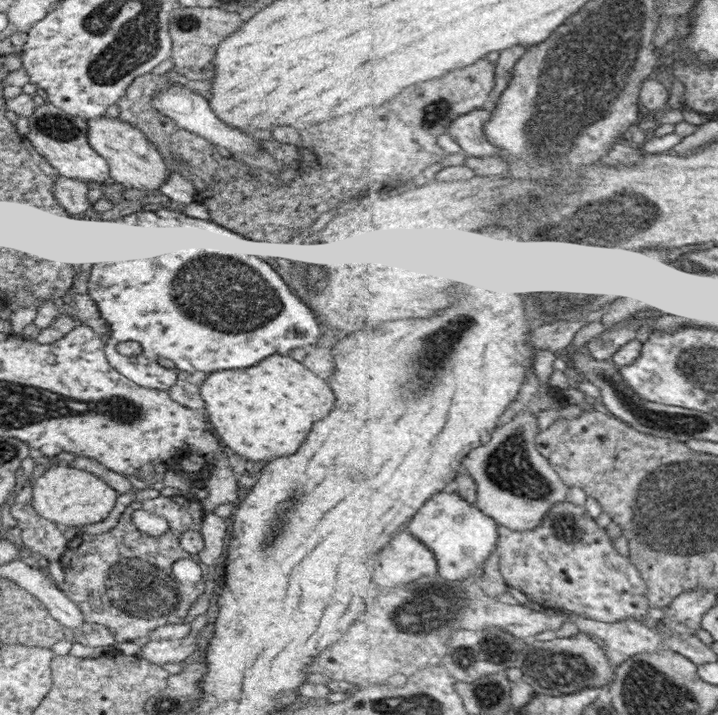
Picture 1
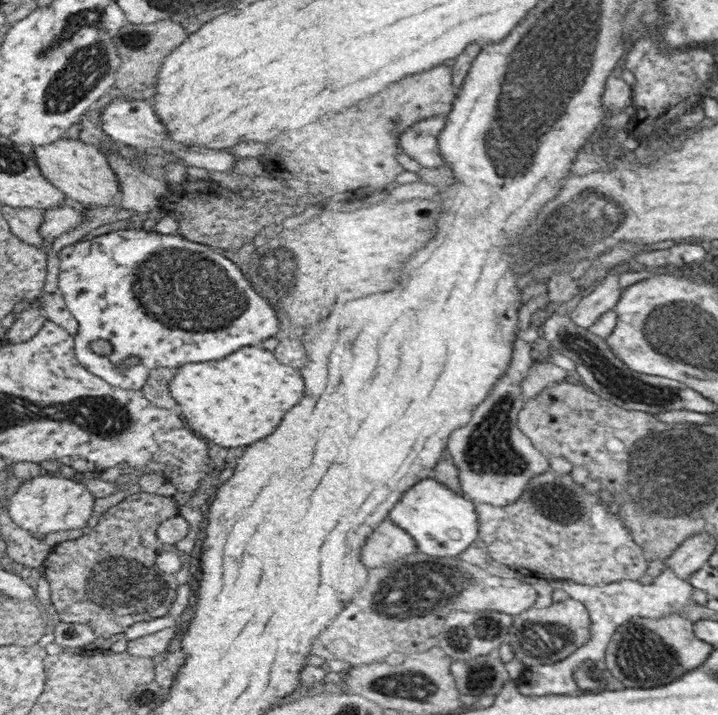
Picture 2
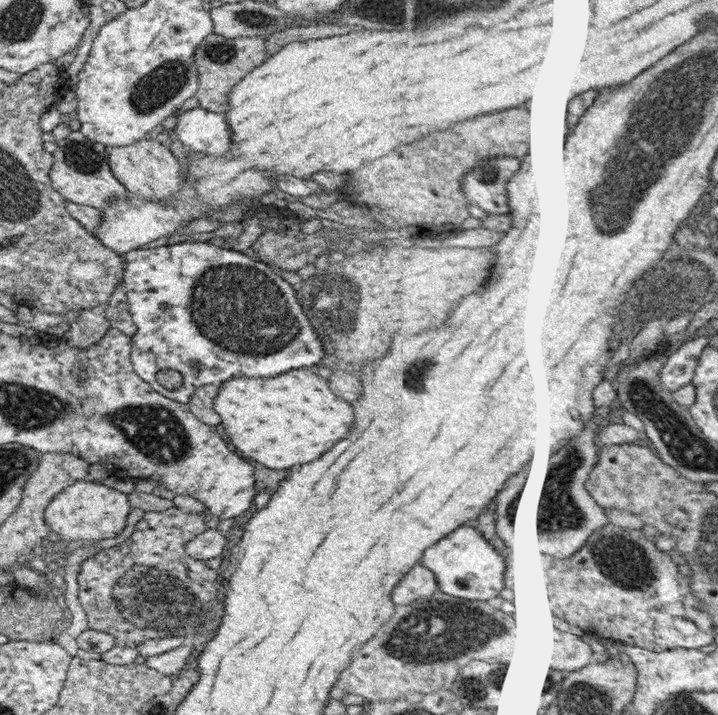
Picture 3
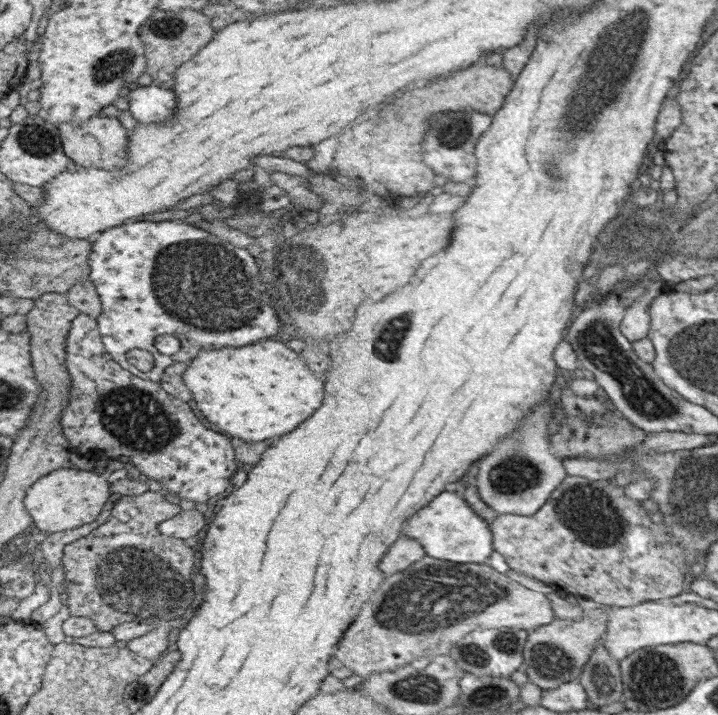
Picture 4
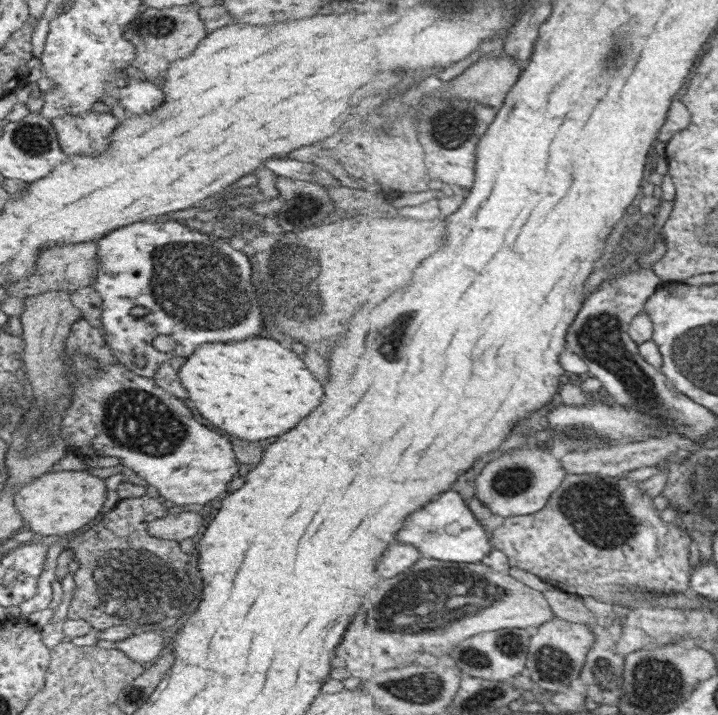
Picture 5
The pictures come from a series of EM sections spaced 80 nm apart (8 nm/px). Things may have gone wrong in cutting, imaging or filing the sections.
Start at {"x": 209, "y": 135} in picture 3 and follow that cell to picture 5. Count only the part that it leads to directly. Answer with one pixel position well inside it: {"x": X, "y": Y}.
{"x": 139, "y": 98}

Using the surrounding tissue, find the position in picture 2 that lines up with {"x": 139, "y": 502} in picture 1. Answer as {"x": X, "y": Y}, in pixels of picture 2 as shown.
{"x": 120, "y": 502}

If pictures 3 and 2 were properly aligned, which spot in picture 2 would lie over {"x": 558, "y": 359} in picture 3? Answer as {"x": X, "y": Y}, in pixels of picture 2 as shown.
{"x": 484, "y": 307}

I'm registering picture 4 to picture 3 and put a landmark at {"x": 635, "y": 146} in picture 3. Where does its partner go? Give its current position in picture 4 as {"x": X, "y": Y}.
{"x": 573, "y": 101}

